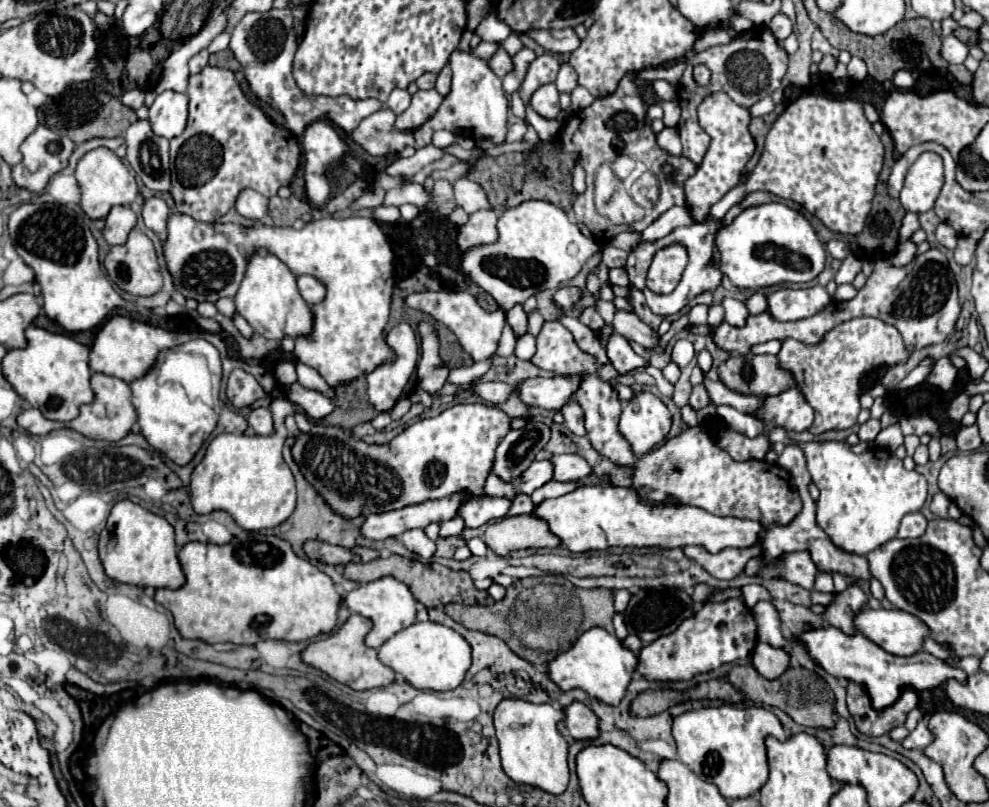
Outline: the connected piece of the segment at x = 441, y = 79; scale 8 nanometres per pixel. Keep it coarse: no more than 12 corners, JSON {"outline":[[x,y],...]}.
{"outline":[[450,66],[440,70],[436,90],[442,96],[450,92],[452,70]]}

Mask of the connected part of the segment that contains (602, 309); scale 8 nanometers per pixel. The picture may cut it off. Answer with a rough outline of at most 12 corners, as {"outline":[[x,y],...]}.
{"outline":[[604,300],[596,302],[596,310],[604,322],[612,328],[612,316],[616,306]]}

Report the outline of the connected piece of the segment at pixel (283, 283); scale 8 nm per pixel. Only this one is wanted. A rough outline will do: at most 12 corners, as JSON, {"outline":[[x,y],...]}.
{"outline":[[254,252],[234,296],[264,338],[308,334],[312,310],[274,254]]}

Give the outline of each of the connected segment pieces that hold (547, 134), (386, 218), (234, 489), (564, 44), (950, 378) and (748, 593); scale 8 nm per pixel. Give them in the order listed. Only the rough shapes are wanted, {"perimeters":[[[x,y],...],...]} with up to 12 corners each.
{"perimeters":[[[528,104],[530,126],[540,140],[548,142],[558,134],[558,122],[544,120]],[[376,206],[374,220],[404,222],[396,206]],[[272,400],[272,436],[218,434],[192,472],[198,514],[244,530],[296,508],[282,458],[290,400]],[[572,28],[530,30],[544,50],[570,54],[580,46]],[[948,358],[934,362],[928,382],[948,392],[956,380],[956,366]],[[742,586],[742,600],[748,608],[772,600],[762,586]]]}

